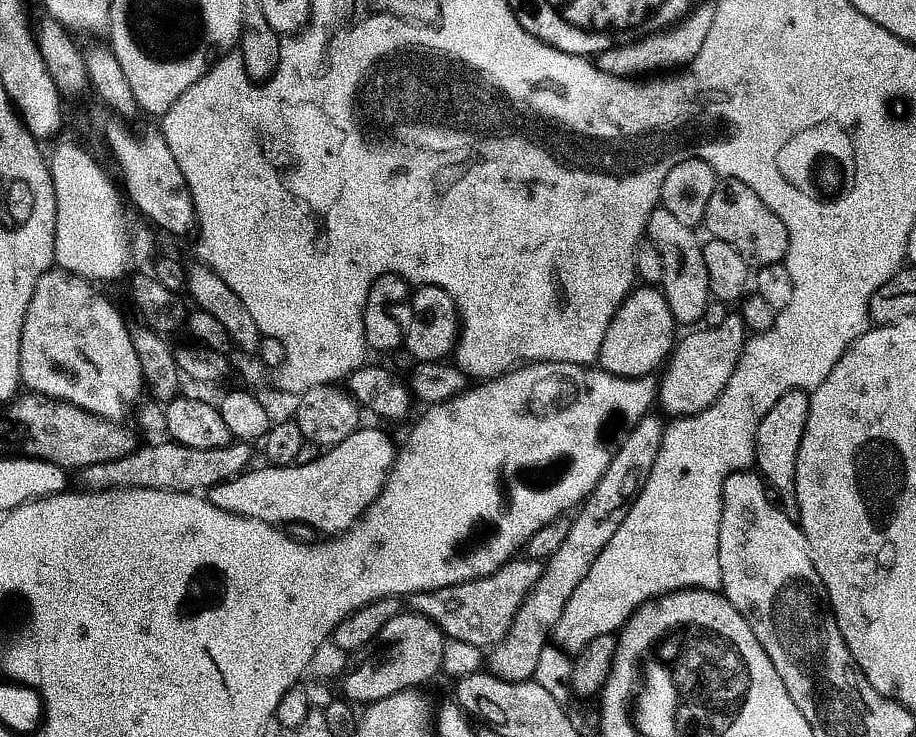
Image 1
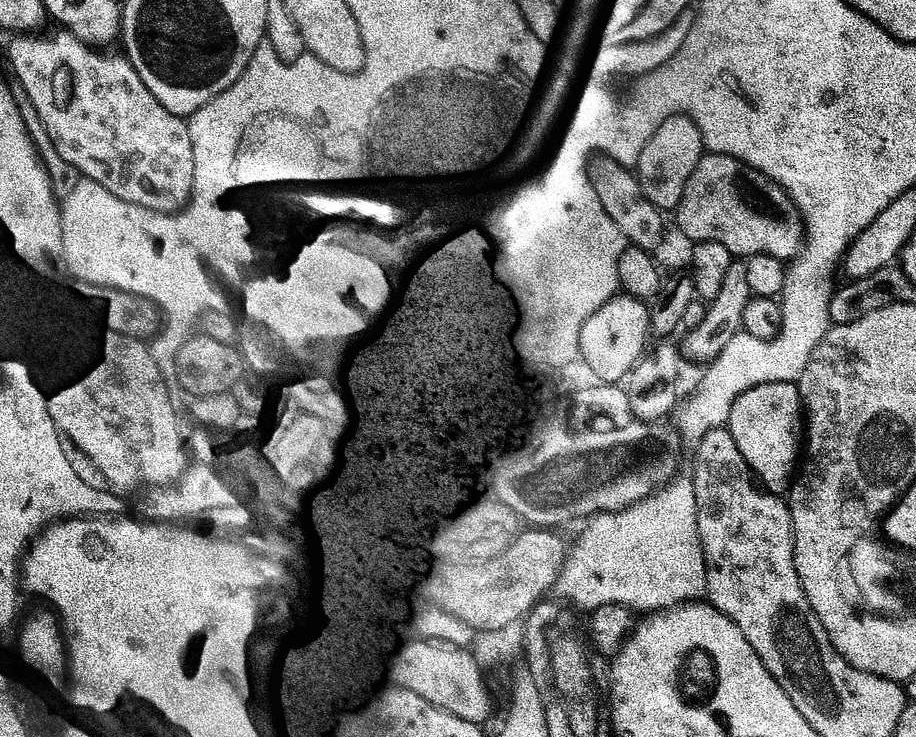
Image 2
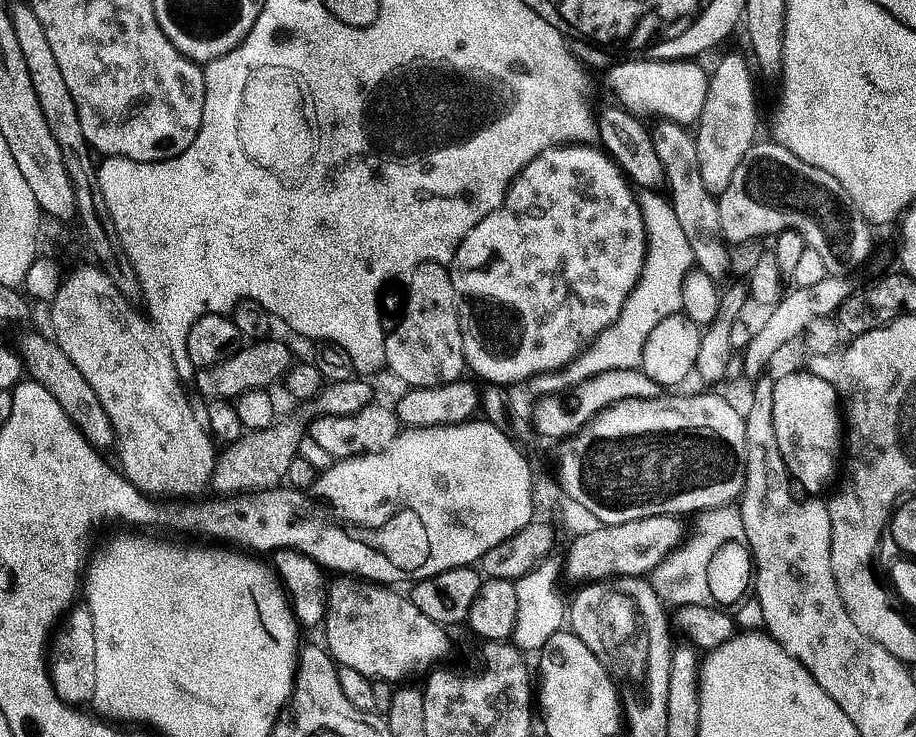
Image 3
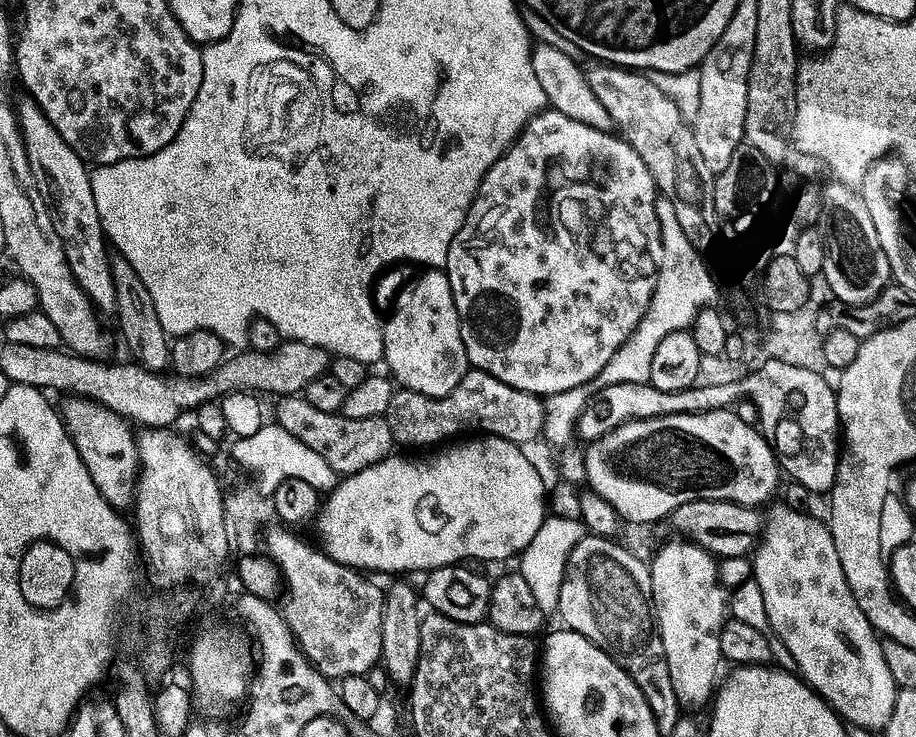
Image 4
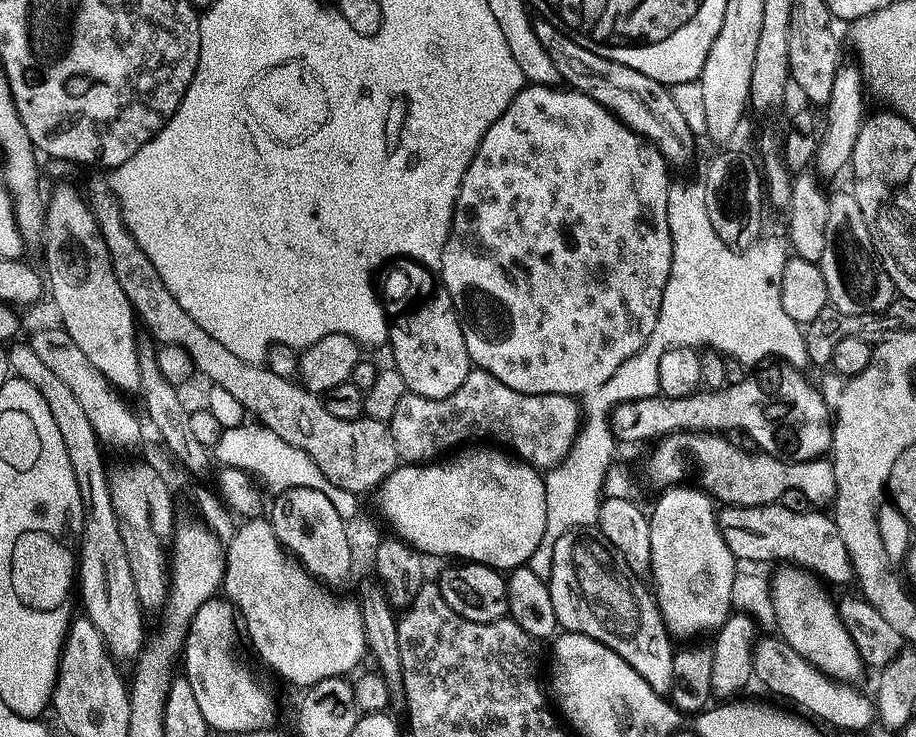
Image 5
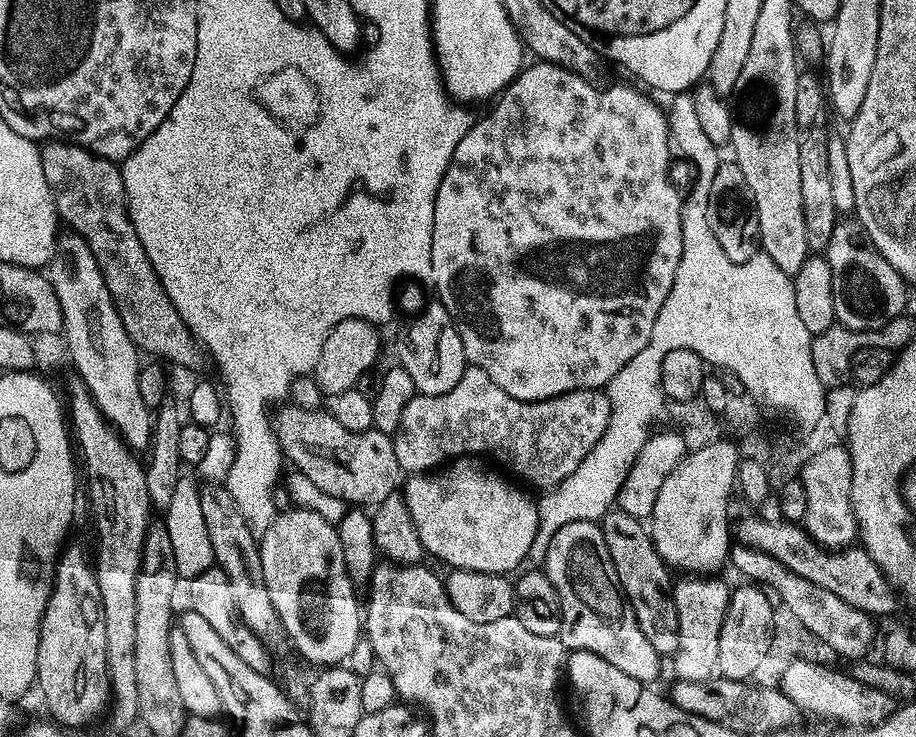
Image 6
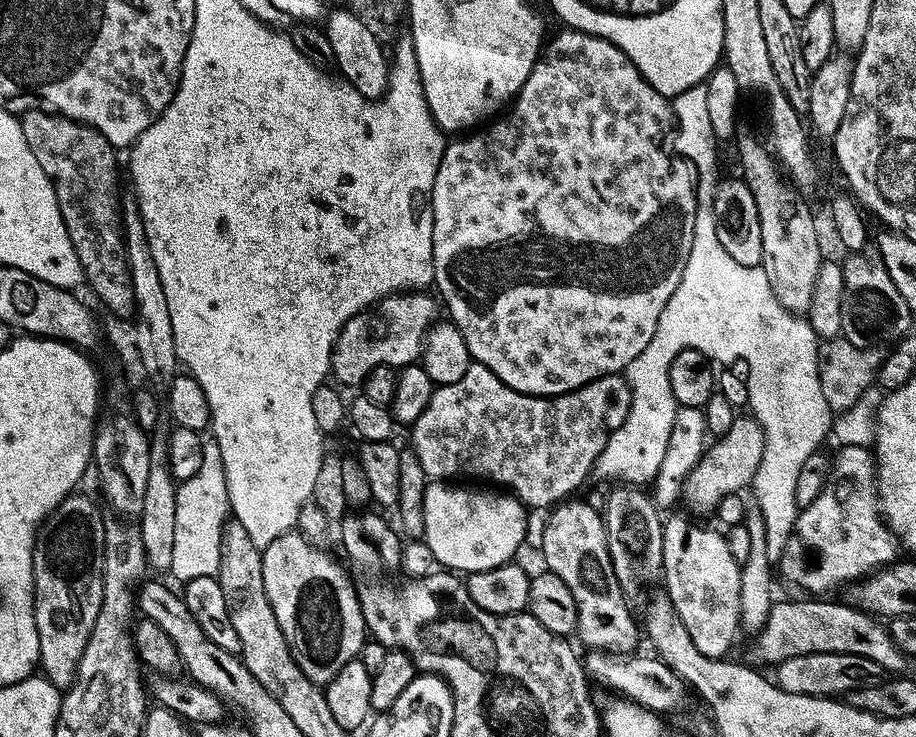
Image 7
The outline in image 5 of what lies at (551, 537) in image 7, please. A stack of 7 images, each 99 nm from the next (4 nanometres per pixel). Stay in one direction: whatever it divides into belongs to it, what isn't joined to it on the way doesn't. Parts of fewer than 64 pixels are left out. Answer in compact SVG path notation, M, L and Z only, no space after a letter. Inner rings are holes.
M577 530L558 538L550 587L559 627L602 642L625 660L654 690L667 697L674 686L674 637L664 625L655 601L624 564L624 557L596 530Z

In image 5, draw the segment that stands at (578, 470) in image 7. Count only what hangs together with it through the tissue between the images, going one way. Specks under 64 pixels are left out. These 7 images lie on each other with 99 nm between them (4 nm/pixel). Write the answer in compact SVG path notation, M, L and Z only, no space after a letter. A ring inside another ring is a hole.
M473 370L450 398L431 400L411 394L402 398L390 427L394 446L408 466L439 461L473 442L491 442L515 454L529 468L551 470L559 468L576 445L582 408L571 396L527 396L510 390L489 372Z

